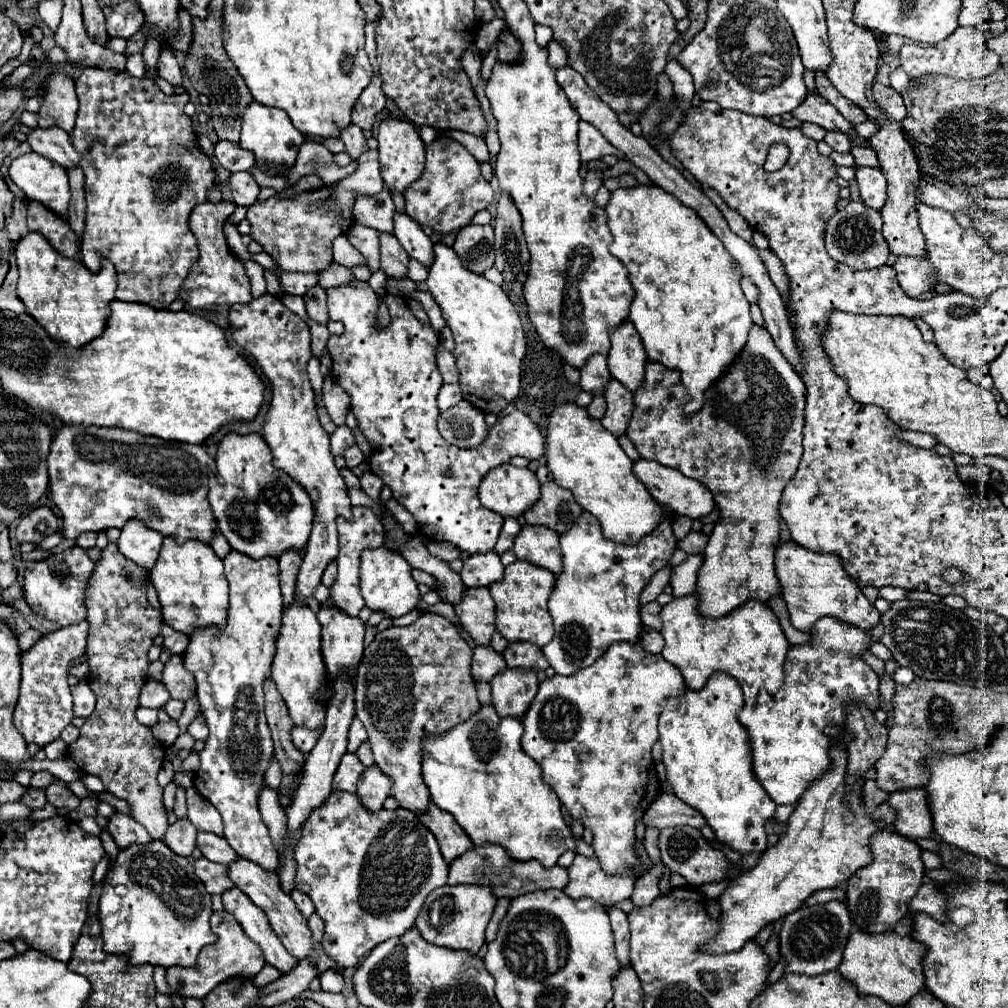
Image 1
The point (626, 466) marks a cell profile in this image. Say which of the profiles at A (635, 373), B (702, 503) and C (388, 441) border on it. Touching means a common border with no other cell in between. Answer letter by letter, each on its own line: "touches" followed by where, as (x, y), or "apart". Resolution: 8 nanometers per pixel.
A: apart
B: touches (645, 486)
C: touches (545, 443)

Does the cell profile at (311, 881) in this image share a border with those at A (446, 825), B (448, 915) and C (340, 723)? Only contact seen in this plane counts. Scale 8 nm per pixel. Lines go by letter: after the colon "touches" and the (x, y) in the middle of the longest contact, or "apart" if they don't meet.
A: touches (434, 838)
B: touches (424, 901)
C: touches (311, 813)

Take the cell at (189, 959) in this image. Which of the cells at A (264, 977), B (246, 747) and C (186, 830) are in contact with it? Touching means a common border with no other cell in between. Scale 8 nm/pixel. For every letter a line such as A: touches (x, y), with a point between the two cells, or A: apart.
A: apart
B: apart
C: touches (172, 850)

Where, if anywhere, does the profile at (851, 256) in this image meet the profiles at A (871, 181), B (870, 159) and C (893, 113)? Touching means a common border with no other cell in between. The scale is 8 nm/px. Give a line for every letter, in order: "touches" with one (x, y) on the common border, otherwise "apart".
A: touches (869, 206)
B: apart
C: touches (882, 233)

